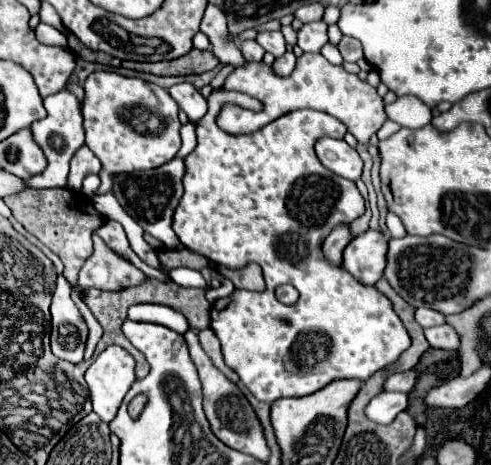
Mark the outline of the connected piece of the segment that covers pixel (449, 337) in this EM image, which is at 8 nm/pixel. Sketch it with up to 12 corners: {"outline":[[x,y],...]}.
{"outline":[[450,325],[424,329],[434,349],[456,351],[460,337]]}

